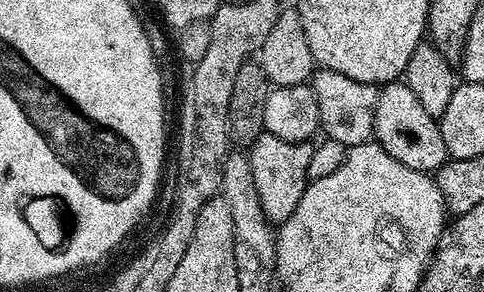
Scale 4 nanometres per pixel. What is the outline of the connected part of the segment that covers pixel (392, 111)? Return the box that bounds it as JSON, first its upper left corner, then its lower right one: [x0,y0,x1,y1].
[373,80,449,175]

